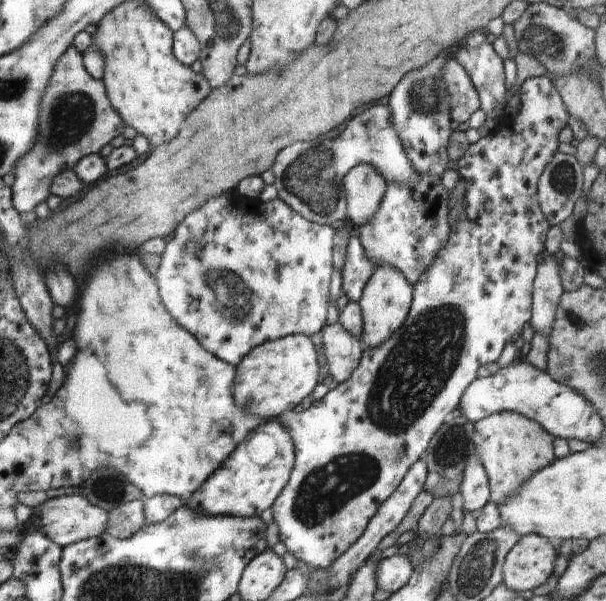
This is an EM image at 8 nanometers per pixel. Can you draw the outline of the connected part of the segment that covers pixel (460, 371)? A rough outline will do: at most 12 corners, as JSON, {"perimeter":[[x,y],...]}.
{"perimeter":[[568,114],[469,144],[401,327],[303,412],[279,539],[328,568],[530,323]]}

